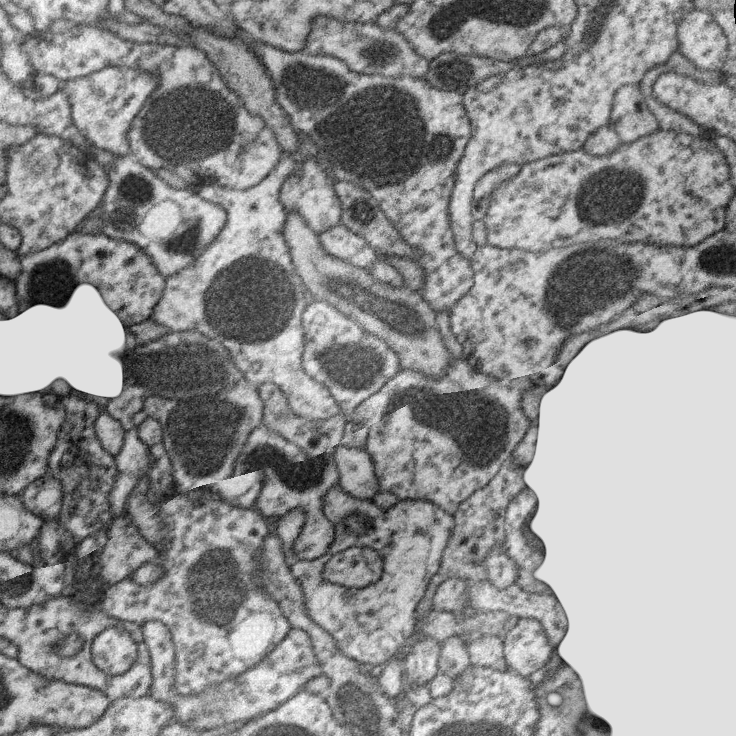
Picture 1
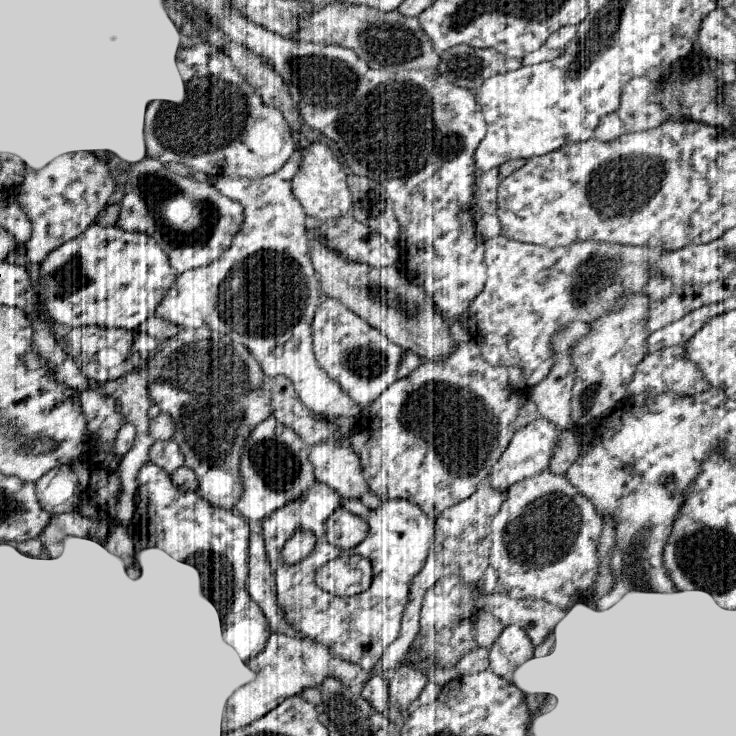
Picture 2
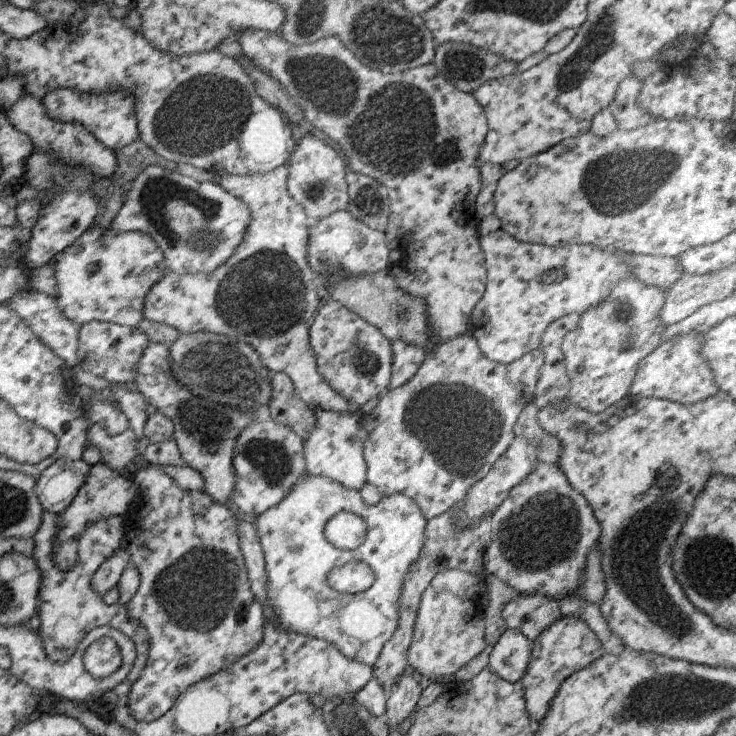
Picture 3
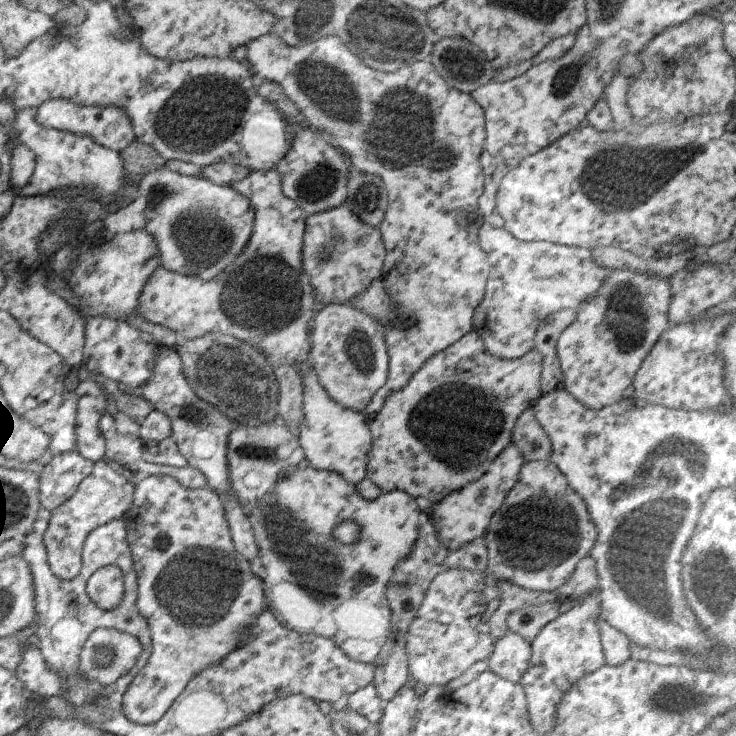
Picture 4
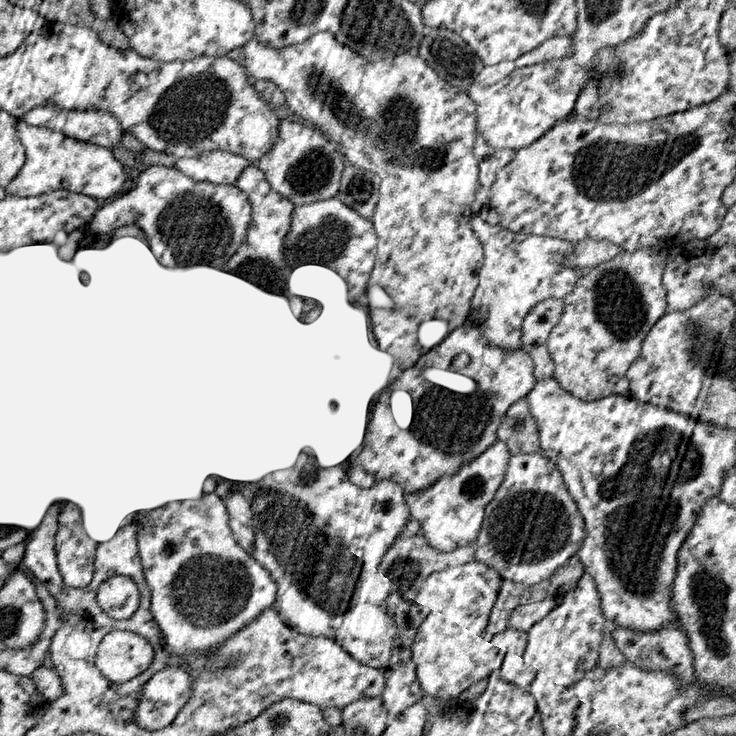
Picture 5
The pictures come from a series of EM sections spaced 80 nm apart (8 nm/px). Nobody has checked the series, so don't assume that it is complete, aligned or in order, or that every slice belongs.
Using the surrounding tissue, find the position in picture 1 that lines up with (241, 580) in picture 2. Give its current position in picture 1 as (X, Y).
(255, 574)

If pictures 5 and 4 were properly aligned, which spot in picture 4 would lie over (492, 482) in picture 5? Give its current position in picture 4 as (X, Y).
(500, 487)

